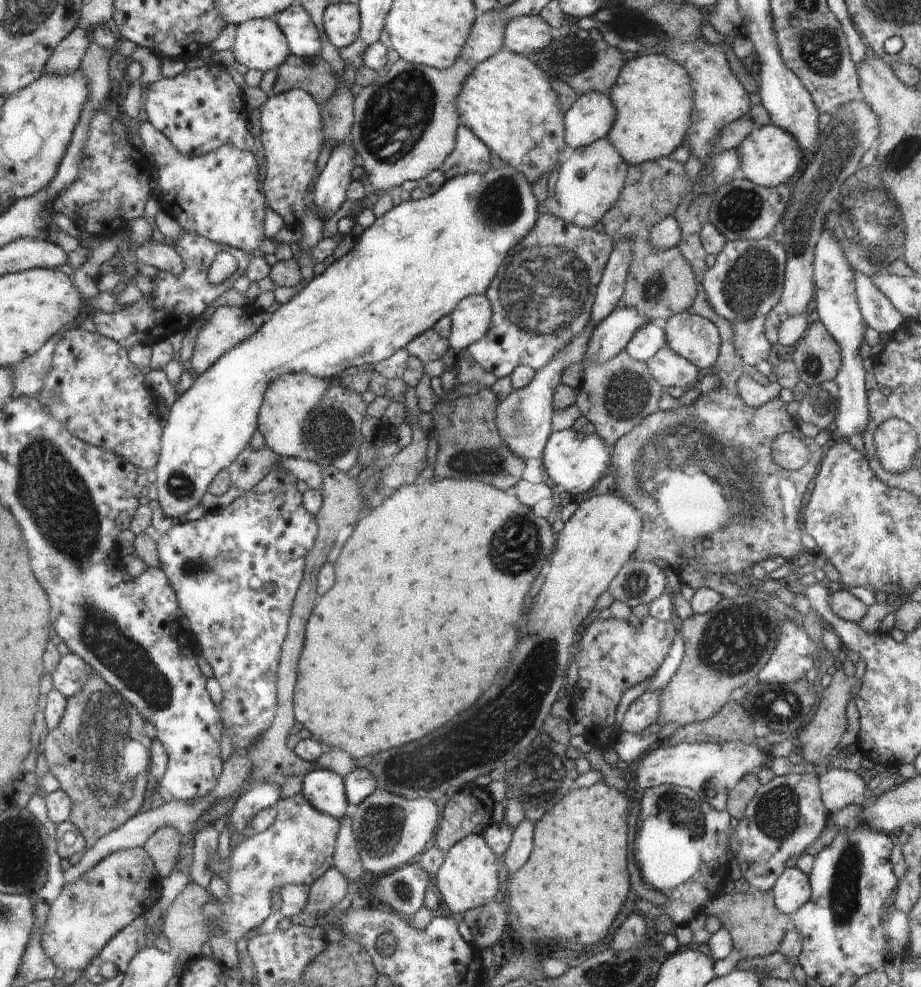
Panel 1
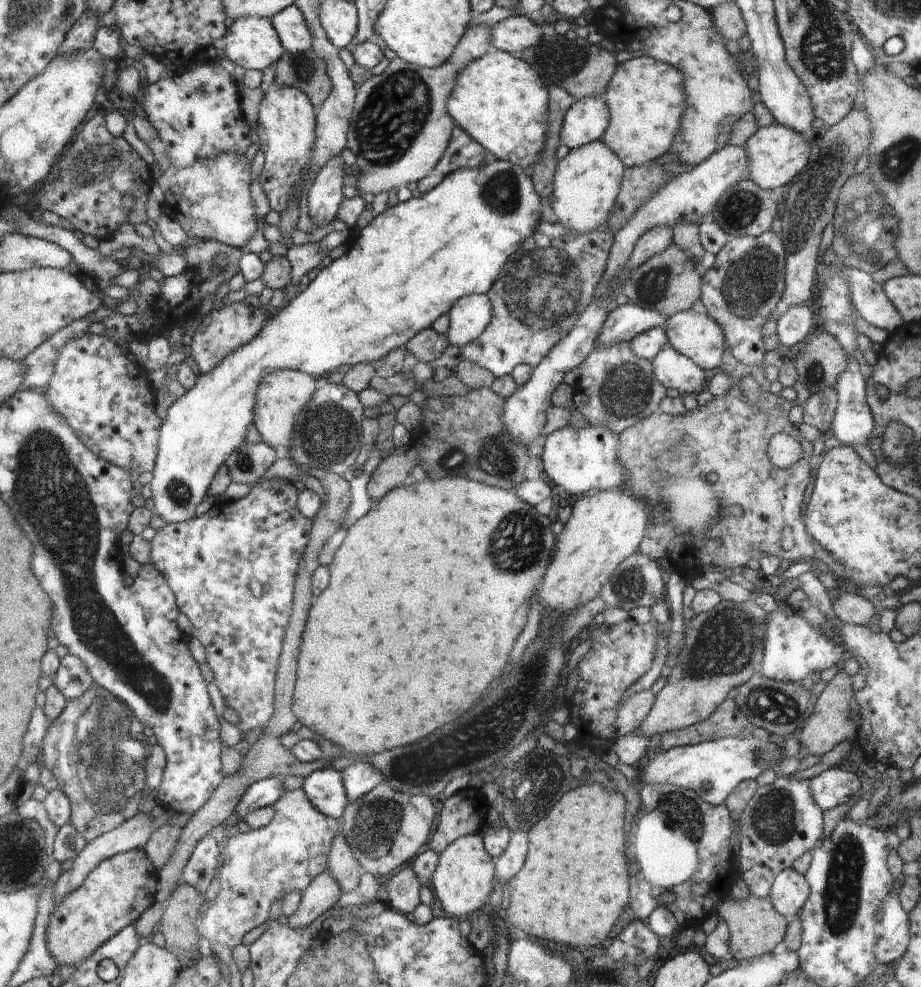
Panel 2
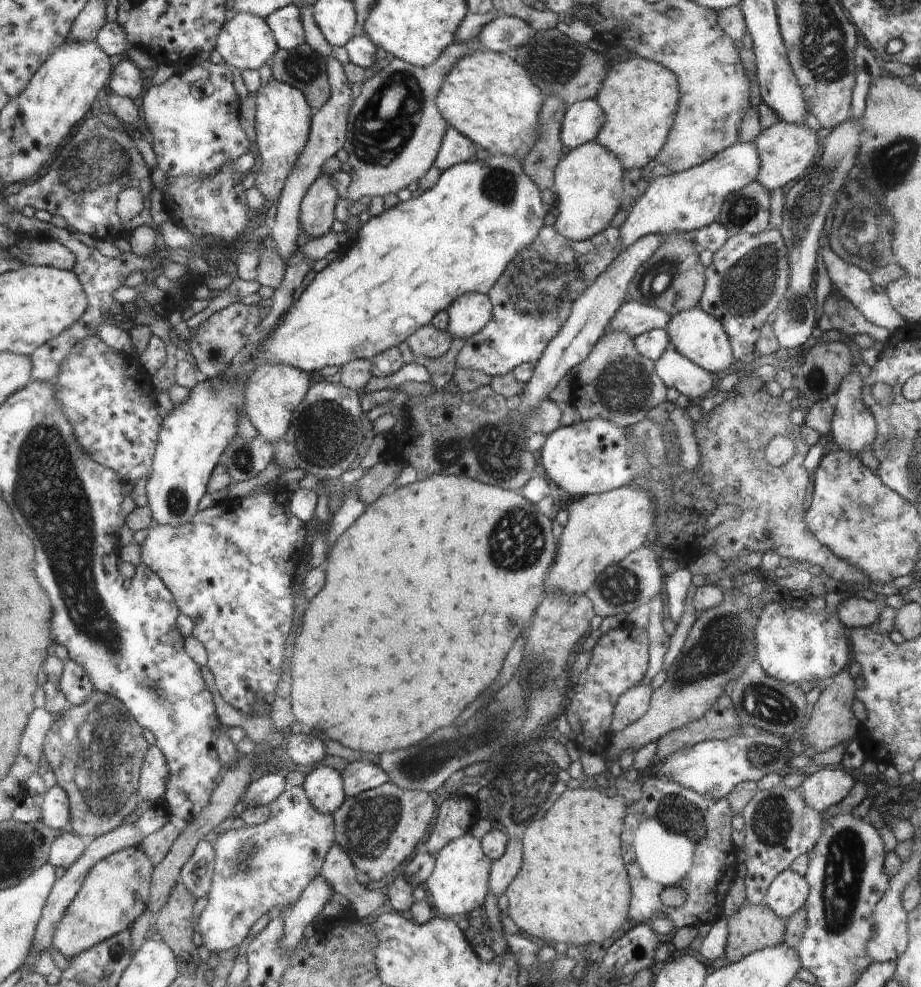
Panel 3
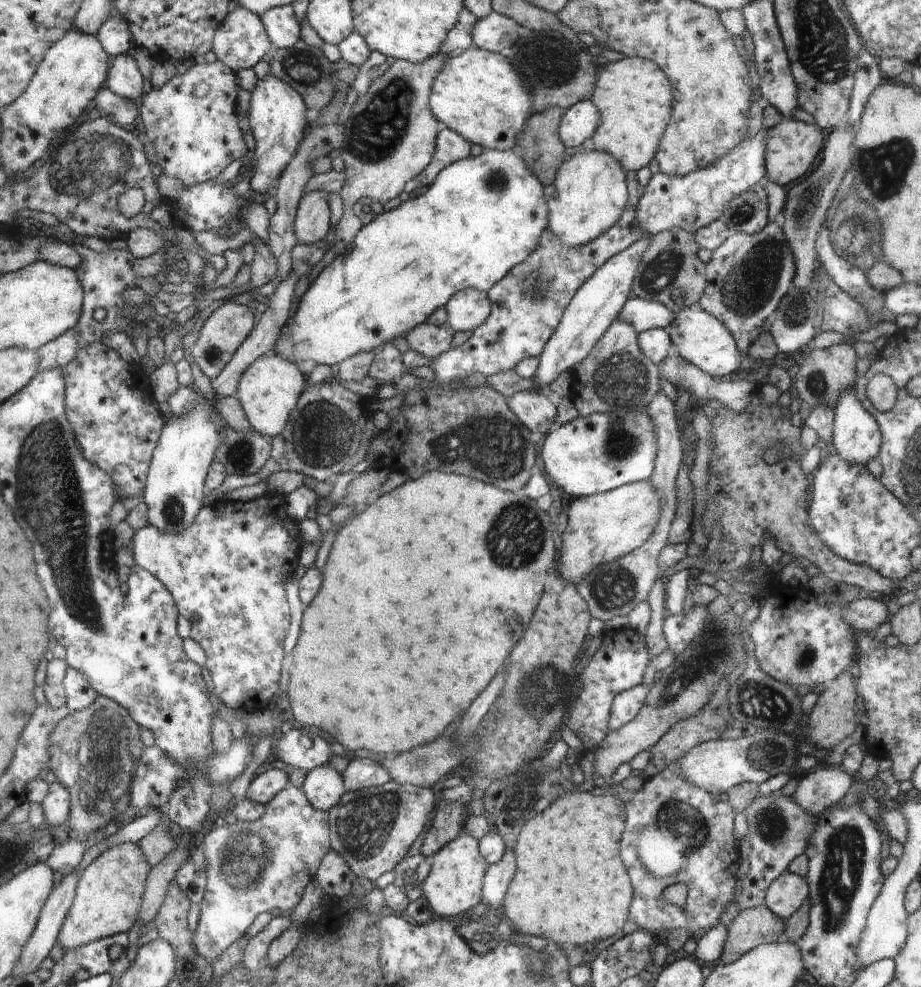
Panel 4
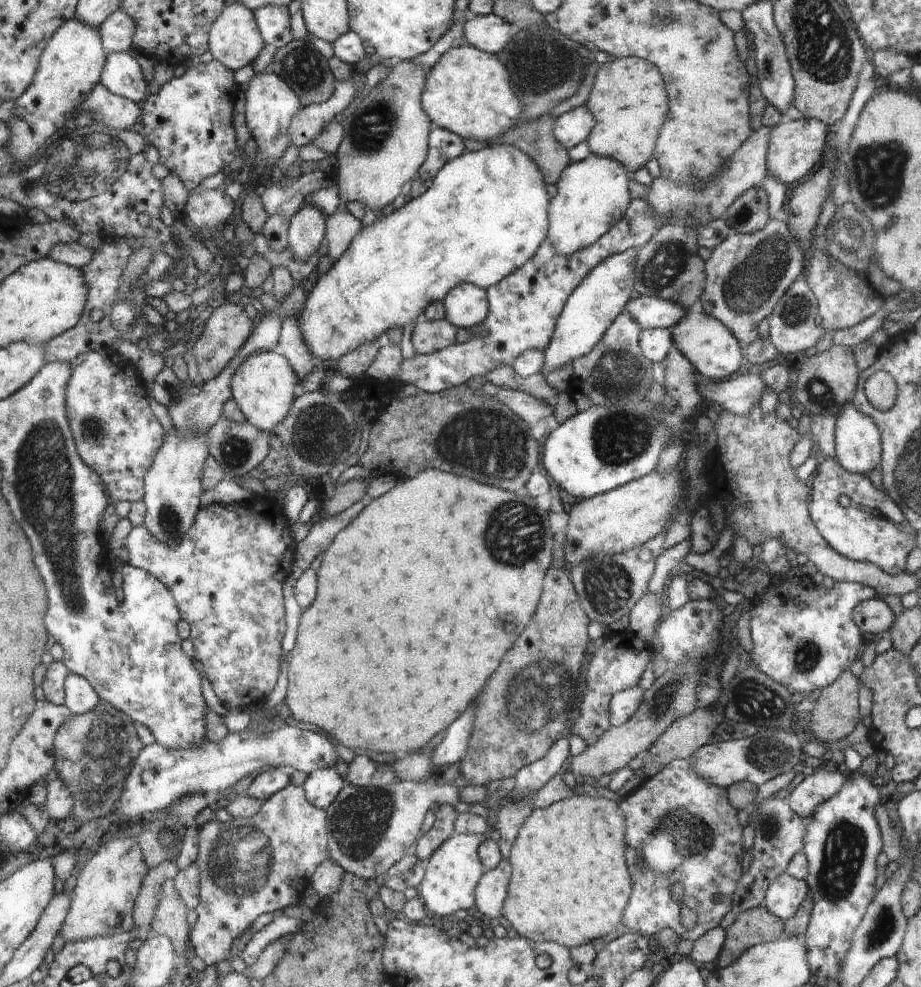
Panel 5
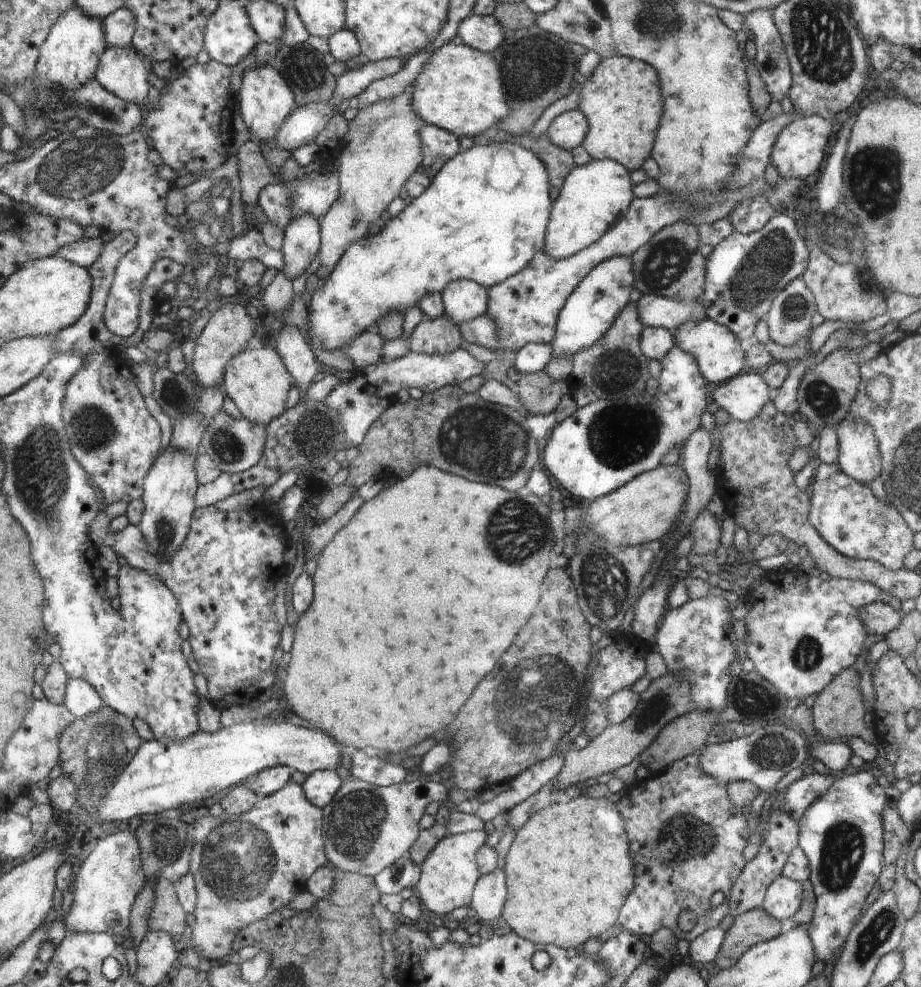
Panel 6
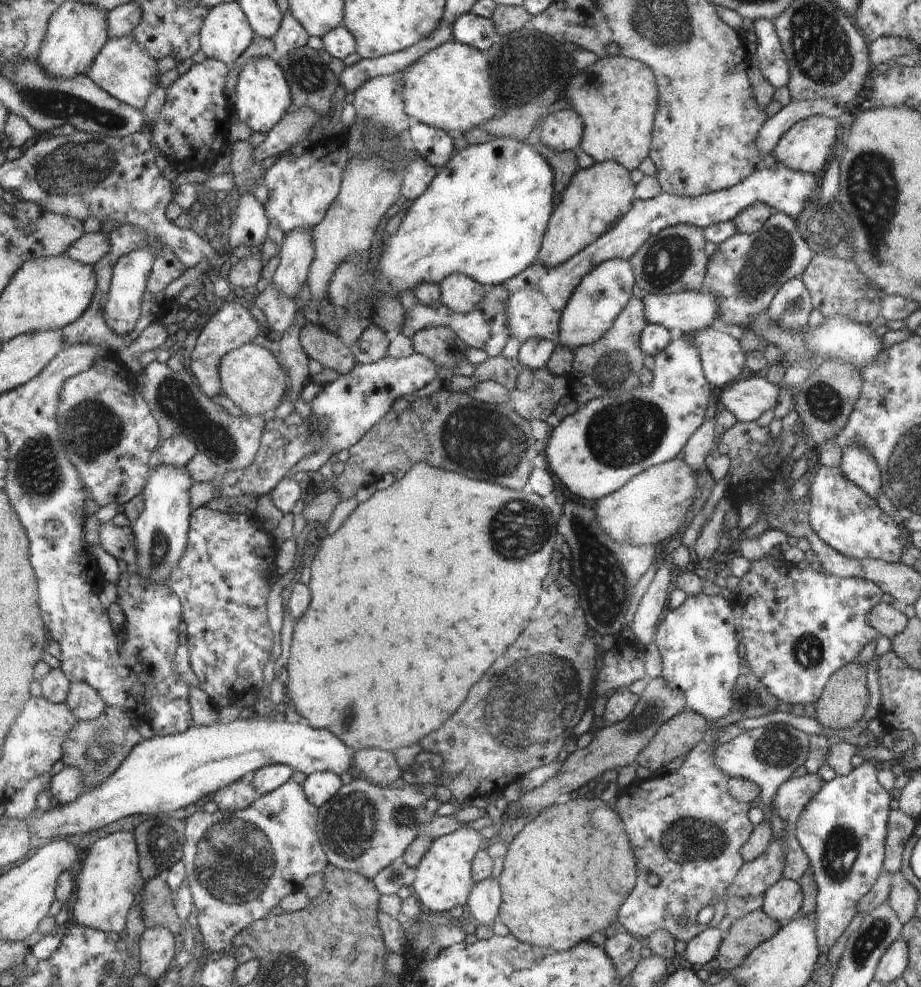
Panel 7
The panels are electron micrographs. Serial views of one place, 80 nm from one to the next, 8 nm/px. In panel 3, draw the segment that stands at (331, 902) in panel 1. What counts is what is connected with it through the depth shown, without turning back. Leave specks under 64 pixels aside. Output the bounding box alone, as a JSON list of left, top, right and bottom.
[279,874,334,953]

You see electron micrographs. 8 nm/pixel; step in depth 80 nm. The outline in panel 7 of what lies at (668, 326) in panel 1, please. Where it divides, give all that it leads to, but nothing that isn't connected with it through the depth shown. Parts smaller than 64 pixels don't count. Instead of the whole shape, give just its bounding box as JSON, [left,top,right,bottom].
[690,327,746,392]

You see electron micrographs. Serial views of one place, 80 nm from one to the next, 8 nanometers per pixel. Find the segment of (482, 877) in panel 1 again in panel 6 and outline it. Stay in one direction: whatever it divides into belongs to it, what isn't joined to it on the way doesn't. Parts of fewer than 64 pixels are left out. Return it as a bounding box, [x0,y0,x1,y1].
[414,831,487,915]

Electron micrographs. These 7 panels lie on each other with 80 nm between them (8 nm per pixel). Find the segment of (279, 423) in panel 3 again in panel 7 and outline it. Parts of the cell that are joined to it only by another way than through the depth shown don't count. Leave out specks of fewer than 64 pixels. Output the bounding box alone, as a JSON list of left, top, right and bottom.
[220,342,286,416]

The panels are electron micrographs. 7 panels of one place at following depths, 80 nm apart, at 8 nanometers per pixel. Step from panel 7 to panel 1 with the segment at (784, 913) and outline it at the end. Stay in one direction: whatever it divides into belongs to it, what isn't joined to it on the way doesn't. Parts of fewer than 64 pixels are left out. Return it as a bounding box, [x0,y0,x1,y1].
[772,867,812,915]

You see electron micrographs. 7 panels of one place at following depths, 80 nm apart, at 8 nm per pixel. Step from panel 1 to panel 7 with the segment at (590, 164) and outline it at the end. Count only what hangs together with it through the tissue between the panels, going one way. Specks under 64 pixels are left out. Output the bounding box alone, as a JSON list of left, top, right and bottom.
[537,161,635,268]

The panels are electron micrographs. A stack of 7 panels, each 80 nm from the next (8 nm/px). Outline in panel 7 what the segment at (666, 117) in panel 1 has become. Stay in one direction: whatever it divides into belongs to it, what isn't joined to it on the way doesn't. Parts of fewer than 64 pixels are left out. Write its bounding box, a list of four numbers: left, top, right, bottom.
[565,55,658,172]

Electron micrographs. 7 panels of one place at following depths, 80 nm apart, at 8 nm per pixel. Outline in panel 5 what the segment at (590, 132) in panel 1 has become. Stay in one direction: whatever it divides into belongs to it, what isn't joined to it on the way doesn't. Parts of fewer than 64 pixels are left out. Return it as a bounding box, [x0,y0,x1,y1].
[552,106,594,151]

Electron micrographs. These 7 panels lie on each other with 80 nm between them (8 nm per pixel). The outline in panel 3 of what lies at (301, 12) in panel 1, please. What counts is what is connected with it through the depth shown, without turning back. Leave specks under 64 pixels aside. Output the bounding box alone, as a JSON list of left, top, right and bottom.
[265,3,306,50]

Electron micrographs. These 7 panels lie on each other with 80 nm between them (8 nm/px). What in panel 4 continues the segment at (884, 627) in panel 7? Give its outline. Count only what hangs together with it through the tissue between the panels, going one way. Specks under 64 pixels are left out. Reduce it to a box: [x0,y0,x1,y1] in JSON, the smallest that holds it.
[846,596,888,633]

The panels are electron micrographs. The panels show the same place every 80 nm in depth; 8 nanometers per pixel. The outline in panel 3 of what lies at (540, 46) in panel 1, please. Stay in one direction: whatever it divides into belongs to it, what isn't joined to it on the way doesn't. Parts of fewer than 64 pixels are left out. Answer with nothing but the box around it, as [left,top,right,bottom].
[479,15,534,54]

